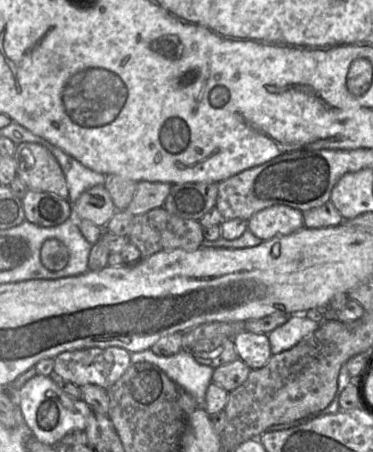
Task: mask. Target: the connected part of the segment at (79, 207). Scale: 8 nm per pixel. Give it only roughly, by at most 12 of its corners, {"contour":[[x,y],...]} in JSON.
{"contour":[[104,185],[83,192],[74,218],[104,227],[117,208]]}

